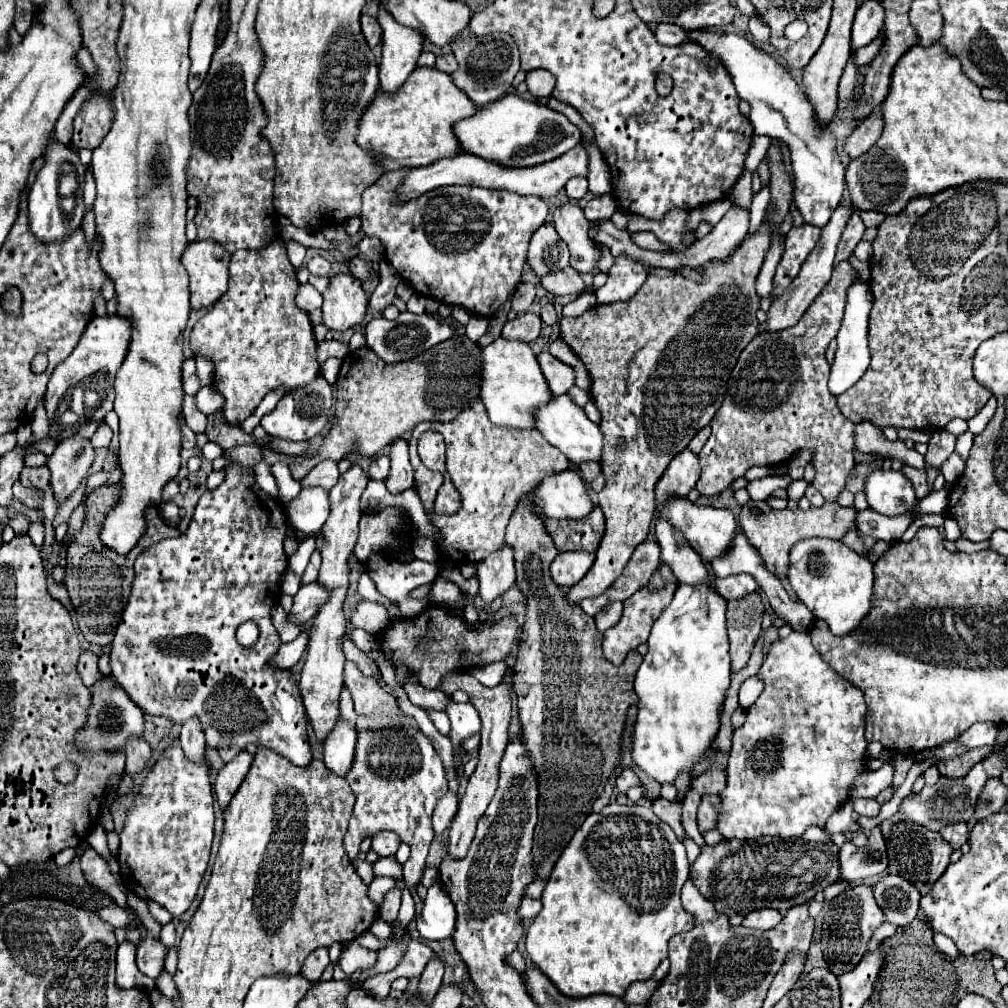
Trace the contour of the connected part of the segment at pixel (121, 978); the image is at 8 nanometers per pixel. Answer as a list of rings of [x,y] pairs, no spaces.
[[[121,942],[117,948],[117,986],[121,988],[143,988],[151,990],[155,988],[155,982],[151,978],[145,978],[135,966],[135,952],[137,946],[131,942]]]

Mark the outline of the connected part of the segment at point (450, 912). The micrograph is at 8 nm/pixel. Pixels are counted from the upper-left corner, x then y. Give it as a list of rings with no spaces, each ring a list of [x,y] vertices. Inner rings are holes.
[[[439,882],[431,884],[431,888],[427,890],[423,914],[417,918],[417,930],[421,932],[421,938],[427,940],[451,938],[455,922],[457,922],[457,912],[451,898],[445,894]]]

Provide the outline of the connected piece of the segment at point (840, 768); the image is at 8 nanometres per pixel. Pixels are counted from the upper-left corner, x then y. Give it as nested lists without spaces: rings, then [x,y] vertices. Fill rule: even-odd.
[[[791,632],[787,638],[783,640],[775,640],[769,644],[765,662],[759,670],[759,680],[765,684],[761,696],[755,700],[755,704],[747,710],[747,718],[745,724],[741,728],[737,728],[733,732],[733,750],[729,756],[729,776],[727,776],[727,788],[721,794],[721,804],[723,804],[723,814],[719,818],[719,832],[731,840],[755,840],[761,836],[781,836],[781,838],[791,838],[791,836],[801,836],[809,826],[819,826],[825,828],[825,822],[829,820],[829,816],[833,812],[837,812],[845,800],[849,798],[849,790],[855,782],[855,778],[859,774],[865,772],[865,758],[867,758],[867,746],[869,742],[865,740],[865,714],[867,714],[867,706],[865,706],[865,696],[861,690],[857,690],[851,682],[845,682],[845,678],[841,678],[839,674],[833,672],[833,668],[821,658],[821,654],[813,648],[811,636],[809,632]]]

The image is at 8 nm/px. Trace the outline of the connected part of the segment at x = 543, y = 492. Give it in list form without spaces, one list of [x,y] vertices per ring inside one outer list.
[[[571,468],[541,480],[541,486],[537,486],[537,506],[541,506],[545,518],[583,518],[593,510],[587,484]]]

